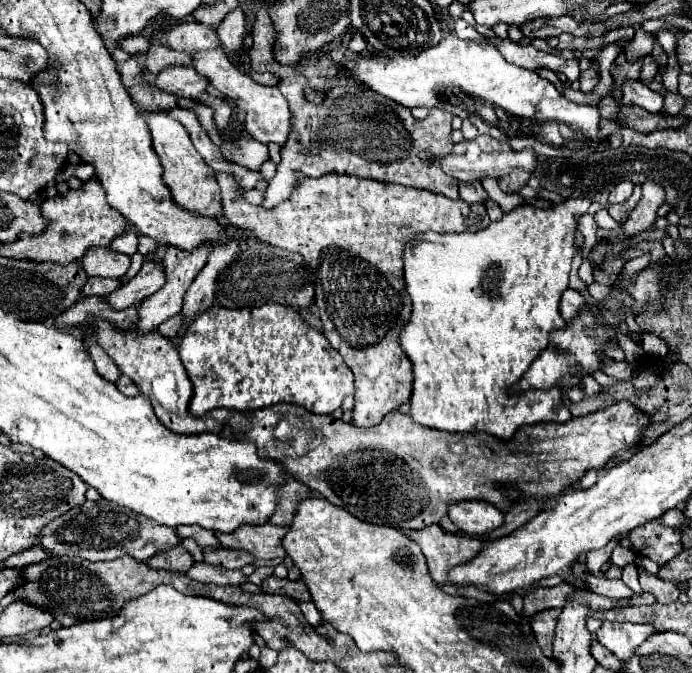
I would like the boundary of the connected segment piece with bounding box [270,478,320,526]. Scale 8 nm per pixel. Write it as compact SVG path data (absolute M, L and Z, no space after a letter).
M288 480L280 492L280 508L276 510L276 514L272 516L270 524L276 524L276 526L288 526L292 522L292 516L296 512L296 506L306 500L306 498L320 498L318 492L310 490L306 484L302 484L300 480Z

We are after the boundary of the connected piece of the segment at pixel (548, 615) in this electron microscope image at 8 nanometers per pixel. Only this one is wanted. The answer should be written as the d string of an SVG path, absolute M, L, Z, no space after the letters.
M544 610L530 618L530 628L536 636L538 646L542 648L544 656L552 656L552 640L554 640L554 628L556 628L556 616L558 610Z

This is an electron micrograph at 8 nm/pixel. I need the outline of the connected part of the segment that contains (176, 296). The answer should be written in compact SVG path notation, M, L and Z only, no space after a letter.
M166 246L166 256L164 256L164 266L166 266L166 284L164 288L160 288L160 292L154 292L152 296L148 296L140 308L138 308L138 314L140 314L140 320L138 324L132 328L136 332L150 332L150 330L156 330L162 322L166 322L168 318L180 314L182 310L182 300L184 300L184 294L186 290L190 288L192 280L196 278L196 274L204 268L208 256L210 256L212 248L210 246L200 246L196 250L180 250L180 248L174 248L174 246Z

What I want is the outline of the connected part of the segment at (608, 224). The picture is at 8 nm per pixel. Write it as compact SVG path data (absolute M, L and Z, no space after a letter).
M603 208L594 215L594 219L600 228L606 230L617 230L620 224L608 213L607 208Z

